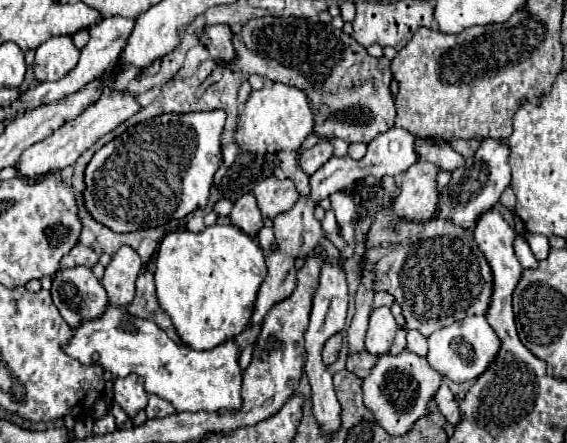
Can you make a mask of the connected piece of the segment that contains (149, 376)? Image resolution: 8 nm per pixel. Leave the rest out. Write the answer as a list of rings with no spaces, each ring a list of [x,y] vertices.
[[[107,305],[103,315],[97,319],[83,319],[77,327],[73,327],[71,339],[63,345],[63,351],[77,359],[81,365],[101,365],[105,371],[109,371],[113,377],[127,377],[131,373],[137,373],[143,379],[145,391],[155,393],[163,399],[167,399],[177,411],[219,411],[219,409],[237,409],[241,405],[241,371],[239,371],[239,353],[249,343],[255,343],[261,333],[261,325],[247,327],[239,337],[229,339],[227,343],[211,349],[211,351],[195,351],[187,345],[177,345],[167,337],[163,329],[159,329],[153,321],[139,319],[131,315],[125,307],[119,305]]]

